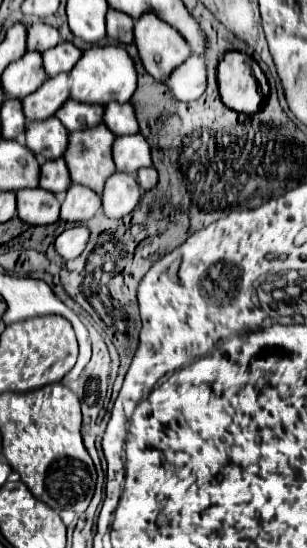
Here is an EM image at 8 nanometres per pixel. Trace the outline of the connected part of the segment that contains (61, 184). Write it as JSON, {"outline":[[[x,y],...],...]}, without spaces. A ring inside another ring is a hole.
{"outline":[[[54,159],[46,161],[42,165],[42,175],[40,175],[40,187],[52,193],[64,193],[70,187],[72,179],[66,167],[64,159]]]}

